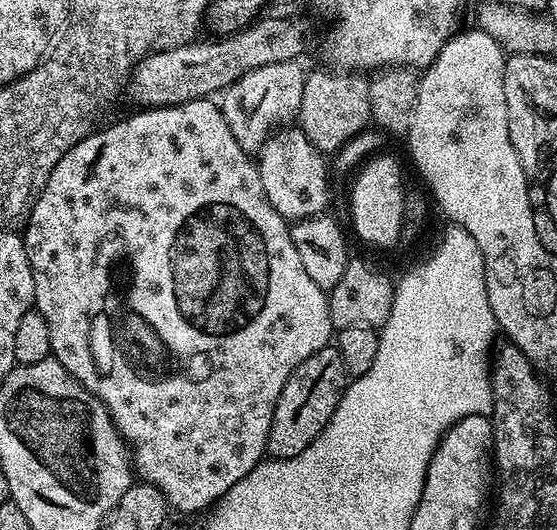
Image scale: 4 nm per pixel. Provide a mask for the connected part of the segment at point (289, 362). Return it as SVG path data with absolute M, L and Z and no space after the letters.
M211 99L191 100L169 108L136 110L133 116L128 116L125 120L110 125L109 128L103 128L93 131L92 135L87 136L82 142L78 142L66 154L62 154L62 162L58 162L58 166L54 166L42 194L34 202L32 212L28 216L28 223L22 229L26 254L30 258L30 270L34 278L34 308L49 327L51 355L90 395L101 400L106 406L106 410L112 415L117 431L120 432L132 453L135 475L143 483L160 488L173 509L176 507L180 512L200 512L203 508L208 510L215 505L216 501L224 497L226 490L230 490L230 486L234 486L234 482L242 482L242 478L246 478L246 474L250 474L250 470L254 470L254 466L265 459L268 452L270 426L274 418L276 403L282 394L282 386L286 386L290 374L294 374L296 367L302 362L306 362L306 358L310 358L310 354L329 347L334 336L334 329L328 309L328 297L325 289L314 286L310 274L306 274L306 269L302 266L302 258L298 258L298 250L292 241L289 221L280 216L278 210L274 210L274 206L270 206L270 198L266 198L266 190L262 190L259 167L253 161L252 164L248 161L251 160L249 153L244 152L242 146L238 146L238 138L234 138L226 118Z

